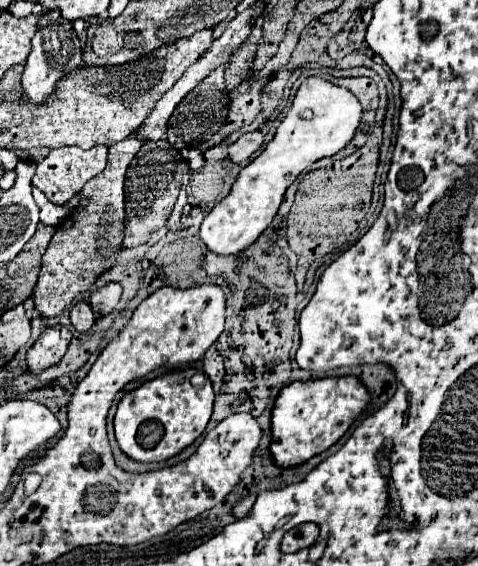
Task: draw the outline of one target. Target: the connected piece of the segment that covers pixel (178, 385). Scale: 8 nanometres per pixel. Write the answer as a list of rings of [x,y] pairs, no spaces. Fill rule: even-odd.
[[[180,370],[180,372],[172,372],[166,376],[158,376],[150,382],[144,382],[140,388],[128,392],[116,410],[114,416],[114,432],[116,432],[116,442],[120,446],[120,450],[136,460],[136,462],[162,462],[168,460],[176,454],[180,454],[184,448],[188,448],[204,430],[206,424],[210,420],[212,414],[212,402],[214,402],[214,392],[212,392],[212,384],[206,382],[202,388],[192,386],[192,370]]]

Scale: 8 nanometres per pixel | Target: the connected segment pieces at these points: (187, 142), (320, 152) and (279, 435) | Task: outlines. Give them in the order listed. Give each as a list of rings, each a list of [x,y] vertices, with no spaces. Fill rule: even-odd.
[[[224,66],[214,70],[210,76],[206,76],[174,110],[174,114],[168,120],[168,142],[172,146],[176,146],[178,150],[182,148],[194,148],[206,140],[210,140],[220,126],[226,122],[226,114],[228,114],[228,104],[230,104],[230,96],[228,90],[224,86]]]
[[[306,78],[296,92],[290,112],[278,126],[274,140],[238,174],[230,194],[204,218],[200,238],[208,250],[220,256],[230,256],[252,246],[274,220],[286,188],[298,178],[298,174],[310,168],[310,164],[340,152],[354,138],[360,118],[362,106],[350,90],[322,78]]]
[[[356,376],[292,382],[282,388],[272,410],[270,452],[276,466],[290,468],[334,446],[370,404],[370,392]]]

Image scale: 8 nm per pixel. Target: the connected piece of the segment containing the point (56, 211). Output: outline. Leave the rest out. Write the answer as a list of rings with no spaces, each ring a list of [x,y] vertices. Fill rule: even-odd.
[[[33,186],[32,194],[40,209],[40,222],[44,222],[44,224],[48,224],[48,226],[58,226],[58,224],[72,212],[72,210],[68,210],[66,204],[60,206],[60,204],[50,202],[35,186]]]

